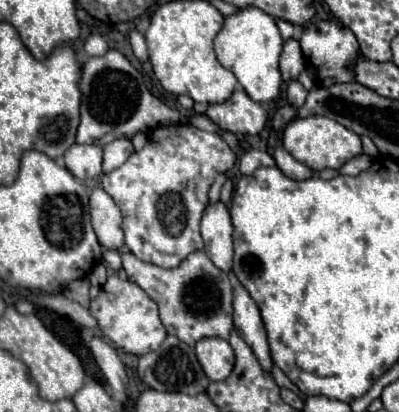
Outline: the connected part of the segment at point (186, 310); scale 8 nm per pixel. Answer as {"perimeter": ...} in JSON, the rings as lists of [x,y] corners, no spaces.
{"perimeter":[[[122,252],[122,268],[130,282],[136,282],[160,308],[162,324],[168,334],[178,336],[188,346],[194,346],[206,336],[228,338],[232,332],[232,284],[228,274],[216,270],[204,252],[192,252],[176,268],[160,268],[150,262],[138,260],[132,252]]]}

